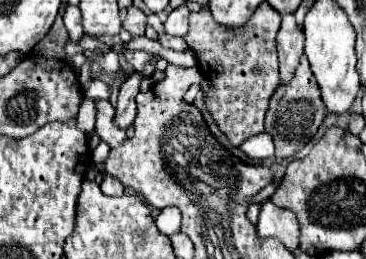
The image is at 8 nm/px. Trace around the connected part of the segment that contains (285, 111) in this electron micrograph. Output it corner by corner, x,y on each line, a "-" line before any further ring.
303,54
301,62
289,82
281,82
273,96
269,98
269,110
265,116
265,132
271,134
275,142
275,156
277,158
291,158
295,152
299,152
307,140
317,132
323,118
327,116
327,106
323,104
319,84
309,68
309,60

